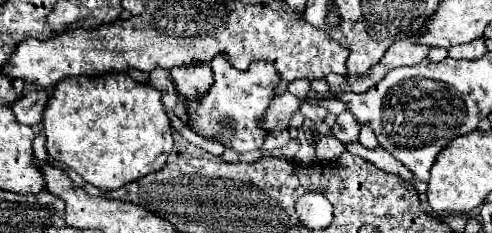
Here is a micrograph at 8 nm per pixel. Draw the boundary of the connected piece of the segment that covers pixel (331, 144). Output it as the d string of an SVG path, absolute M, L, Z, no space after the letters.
M320 136L318 144L316 144L316 156L320 162L330 162L336 156L340 156L340 152L346 152L346 148L342 146L342 142L334 136Z

